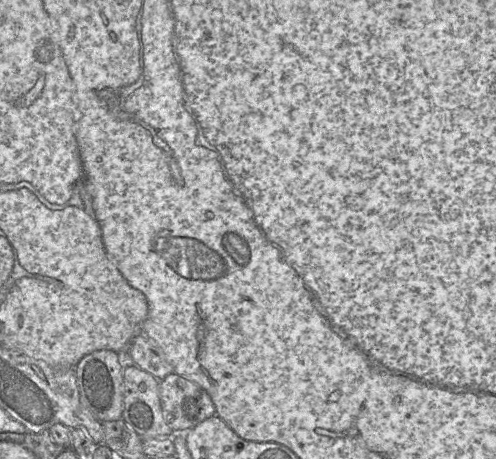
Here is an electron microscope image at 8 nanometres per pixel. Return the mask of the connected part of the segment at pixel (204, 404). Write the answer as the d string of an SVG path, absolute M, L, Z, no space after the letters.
M175 372L160 380L160 402L164 419L174 433L185 434L216 413L210 395Z

